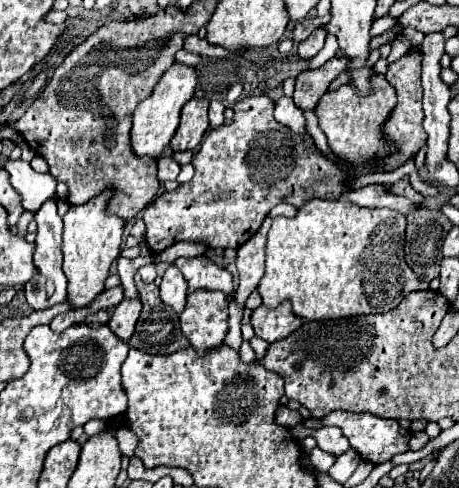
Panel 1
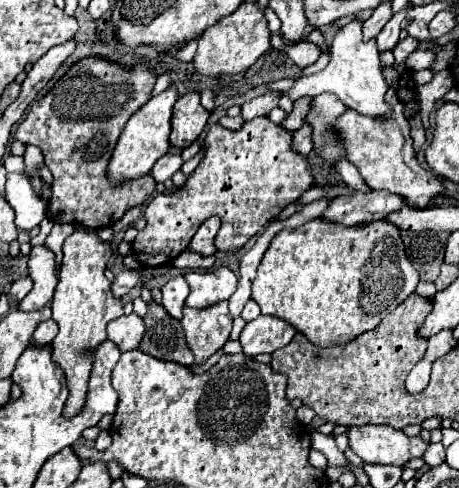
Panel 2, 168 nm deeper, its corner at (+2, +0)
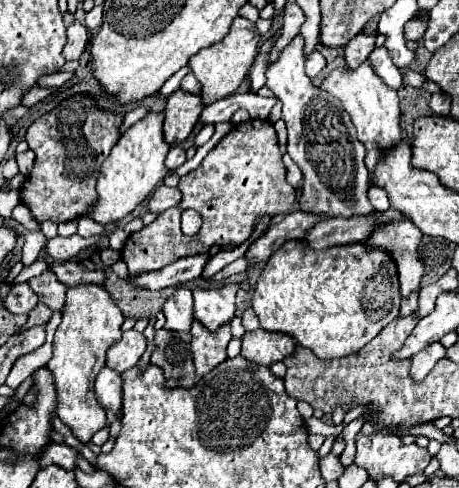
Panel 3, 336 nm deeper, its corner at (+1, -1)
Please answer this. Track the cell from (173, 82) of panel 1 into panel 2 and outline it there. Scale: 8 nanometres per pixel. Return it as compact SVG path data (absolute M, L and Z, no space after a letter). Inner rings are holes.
M168 86L164 92L152 96L138 112L132 114L132 118L128 120L126 128L120 134L120 140L114 148L110 166L108 166L108 176L112 182L124 182L124 180L132 180L136 176L144 176L152 170L154 162L164 156L170 148L170 118L172 118L172 108L174 102L178 100L178 90L174 86Z

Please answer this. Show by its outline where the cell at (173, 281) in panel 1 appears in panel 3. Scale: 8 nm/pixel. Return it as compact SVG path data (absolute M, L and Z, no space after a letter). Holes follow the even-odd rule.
M177 289L173 297L167 299L165 307L165 329L167 331L189 331L193 323L193 297L189 289Z

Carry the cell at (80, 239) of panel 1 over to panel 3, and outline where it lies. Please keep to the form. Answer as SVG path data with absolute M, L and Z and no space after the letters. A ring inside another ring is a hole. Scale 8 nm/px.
M101 285L69 287L63 321L55 333L53 357L47 363L47 369L51 371L57 389L55 413L81 443L89 443L91 437L107 425L105 409L101 409L93 385L97 373L105 367L107 349L121 339L121 325L123 313Z

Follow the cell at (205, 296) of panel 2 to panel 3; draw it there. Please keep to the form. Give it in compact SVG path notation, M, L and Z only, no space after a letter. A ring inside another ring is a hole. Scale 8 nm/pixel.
M239 285L195 289L195 319L209 331L217 331L221 325L235 317L235 293Z

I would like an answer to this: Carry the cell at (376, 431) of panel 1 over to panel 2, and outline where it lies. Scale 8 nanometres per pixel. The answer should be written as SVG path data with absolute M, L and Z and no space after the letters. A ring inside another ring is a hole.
M364 424L346 430L350 448L370 464L392 464L402 466L412 458L420 458L428 446L420 436L406 436L402 430Z

